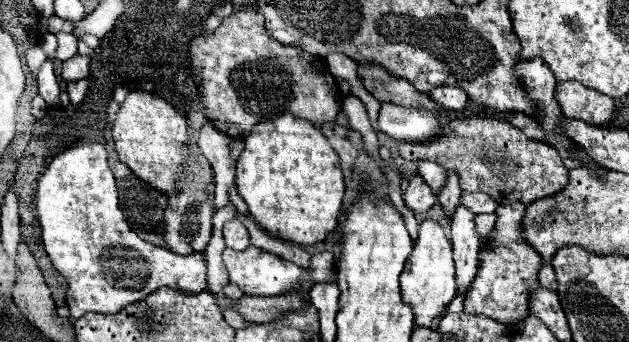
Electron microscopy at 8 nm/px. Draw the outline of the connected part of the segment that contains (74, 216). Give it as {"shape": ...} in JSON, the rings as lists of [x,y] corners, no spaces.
{"shape":[[[103,144],[75,146],[53,158],[49,168],[39,180],[39,224],[43,230],[45,252],[51,258],[57,272],[67,280],[67,306],[71,318],[79,318],[87,312],[115,314],[127,304],[143,300],[151,290],[159,286],[179,288],[183,294],[197,294],[207,288],[207,266],[203,254],[181,256],[167,248],[141,240],[127,224],[117,198],[117,186],[113,172],[107,164],[107,152]]]}

